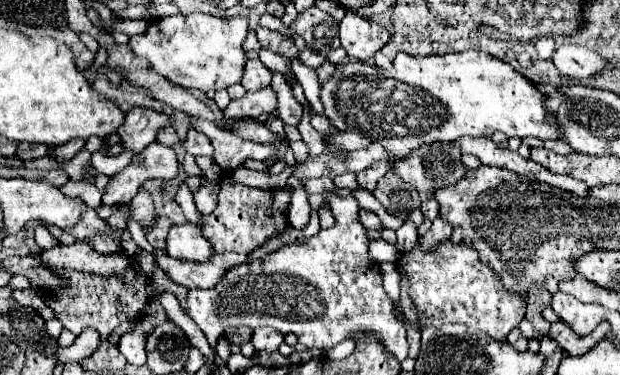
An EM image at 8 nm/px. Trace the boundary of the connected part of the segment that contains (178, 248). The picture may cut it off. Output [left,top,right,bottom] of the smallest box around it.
[164,222,210,262]

